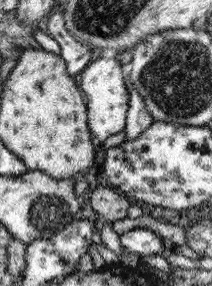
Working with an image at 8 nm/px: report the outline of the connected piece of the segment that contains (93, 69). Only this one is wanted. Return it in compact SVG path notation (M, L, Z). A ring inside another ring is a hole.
M111 54L99 56L88 62L80 72L78 88L86 97L88 110L88 128L90 135L102 142L110 136L118 134L125 128L125 117L129 102L128 90L124 87L124 72L126 68Z

